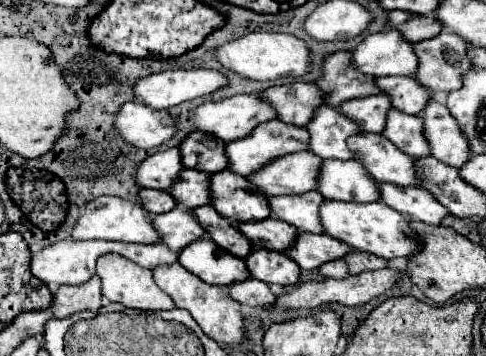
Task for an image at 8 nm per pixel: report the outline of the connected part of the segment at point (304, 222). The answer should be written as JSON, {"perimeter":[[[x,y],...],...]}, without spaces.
{"perimeter":[[[312,190],[298,196],[270,196],[270,216],[276,220],[284,220],[296,226],[300,232],[322,234],[322,224],[318,216],[318,208],[322,204],[322,194]]]}

